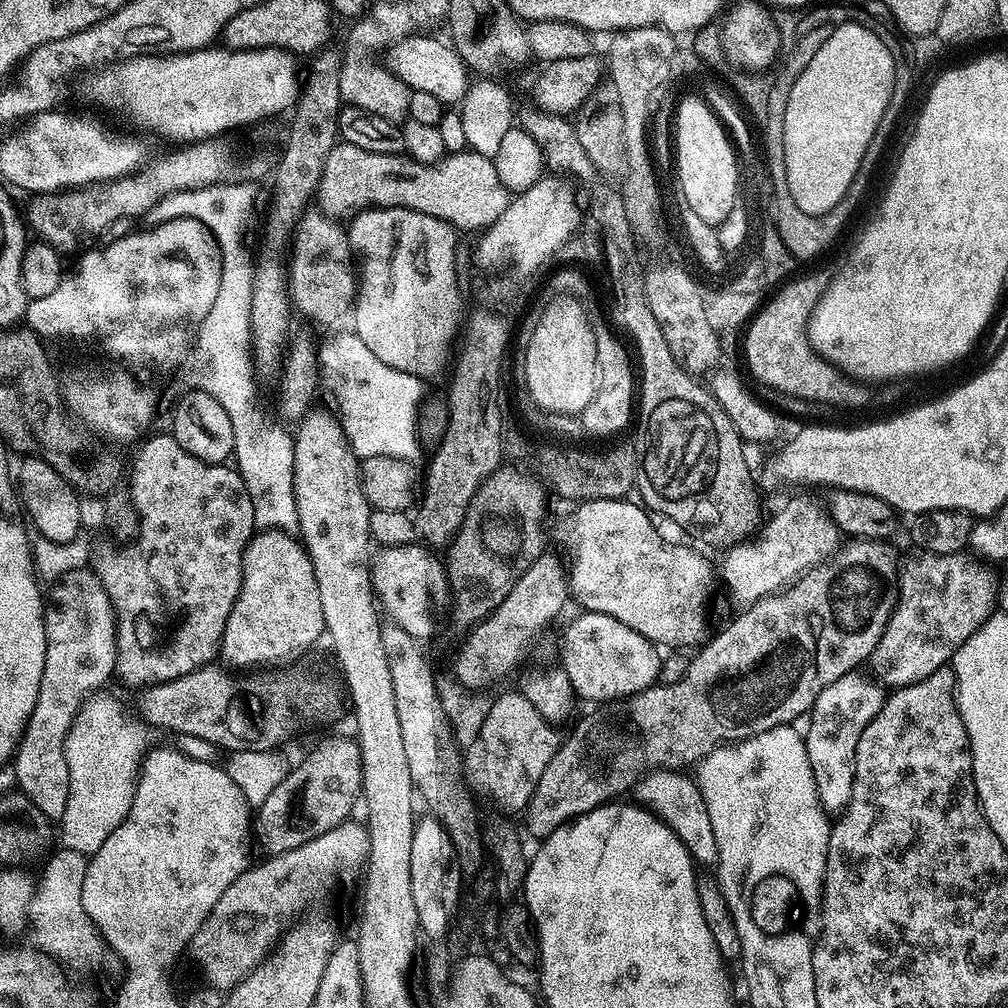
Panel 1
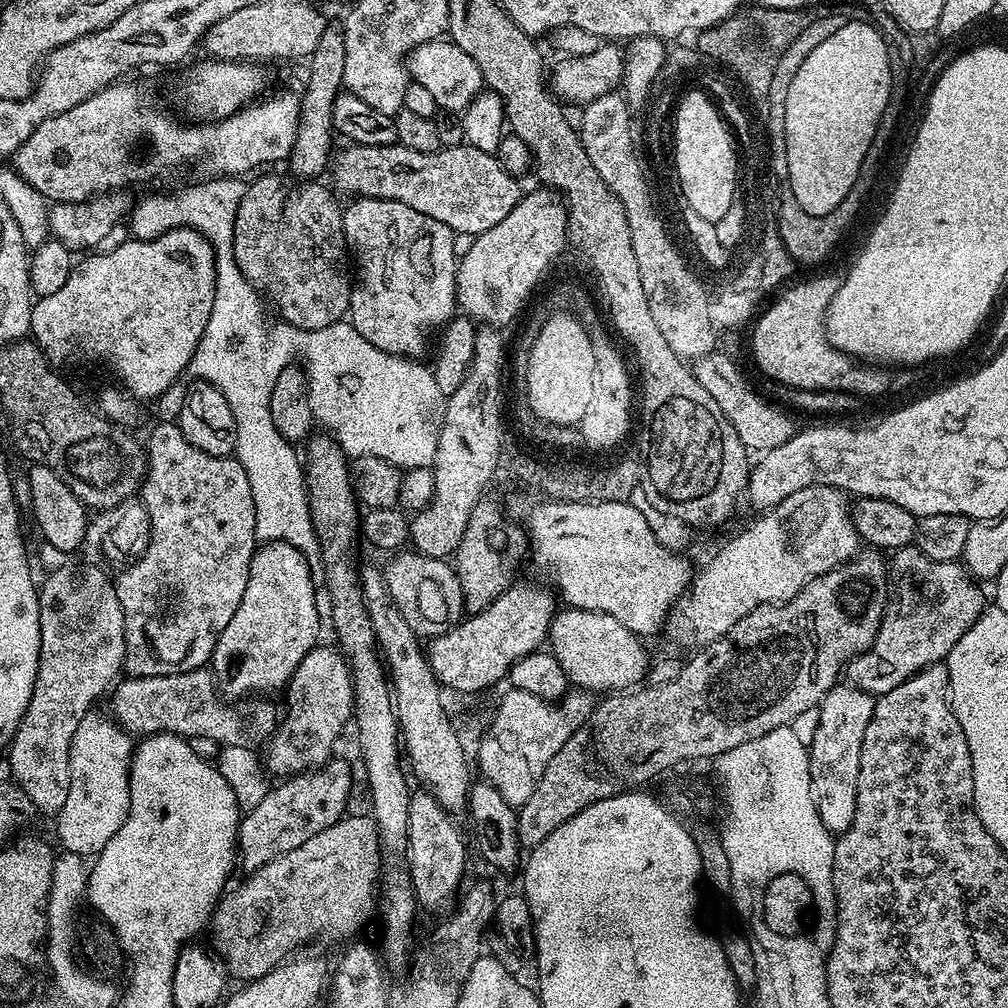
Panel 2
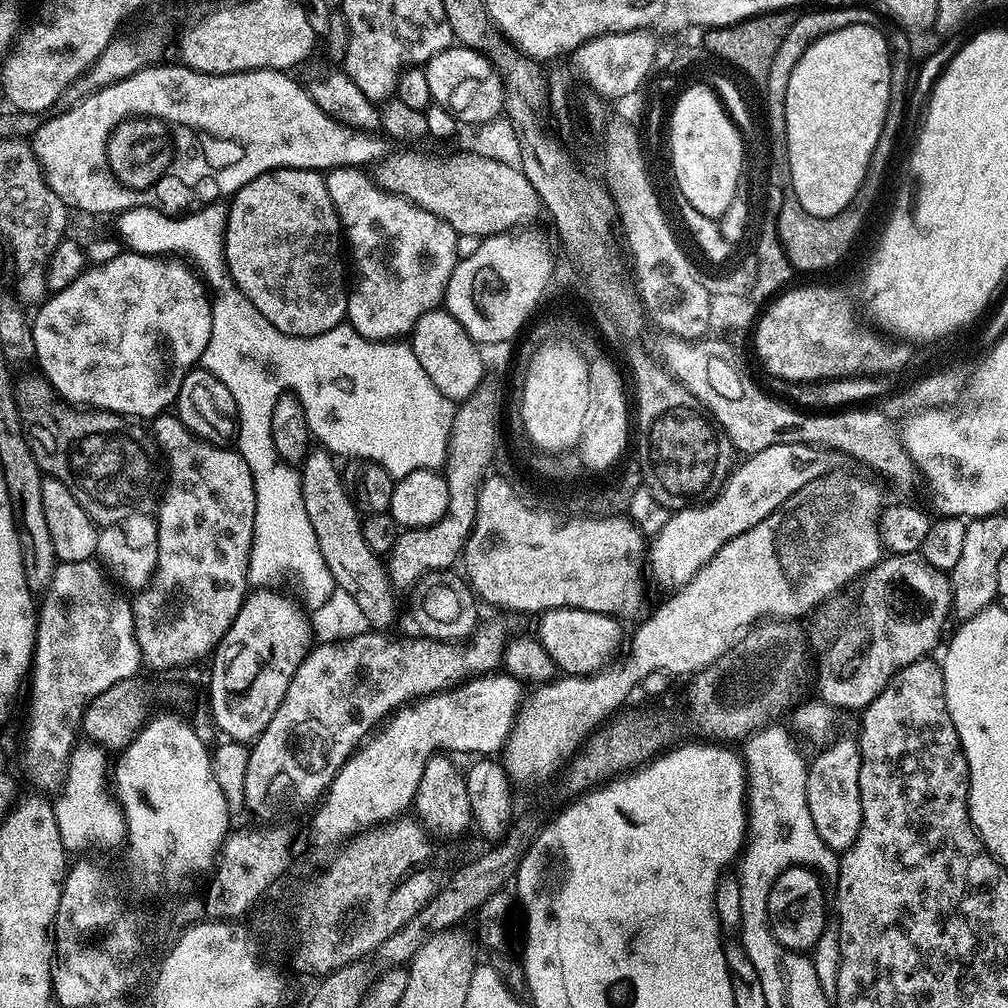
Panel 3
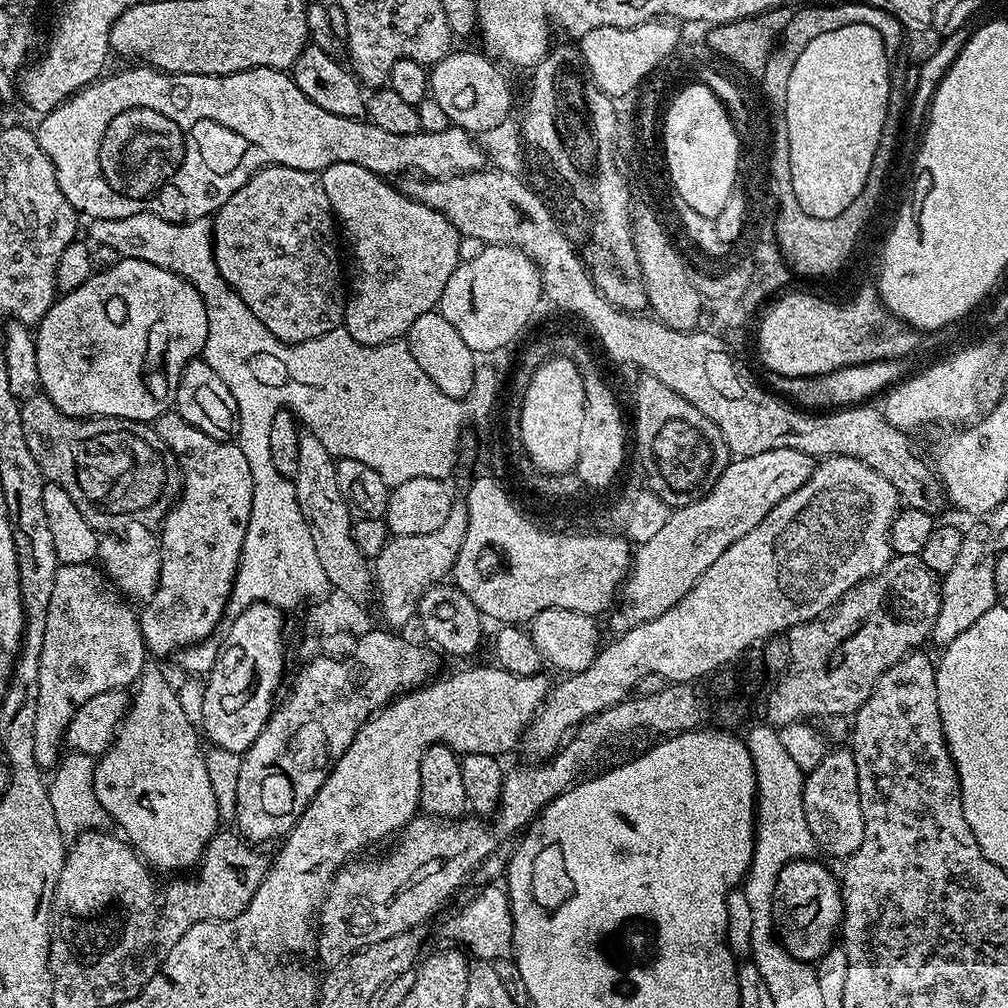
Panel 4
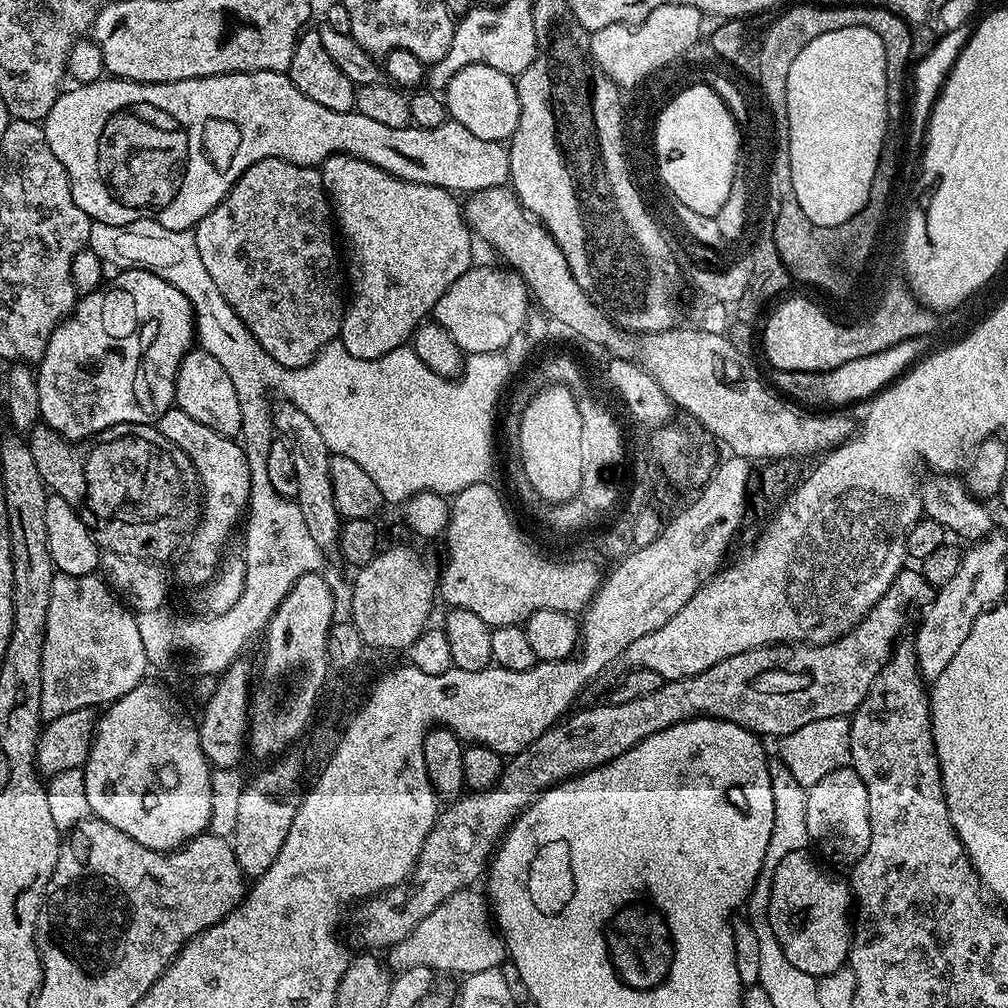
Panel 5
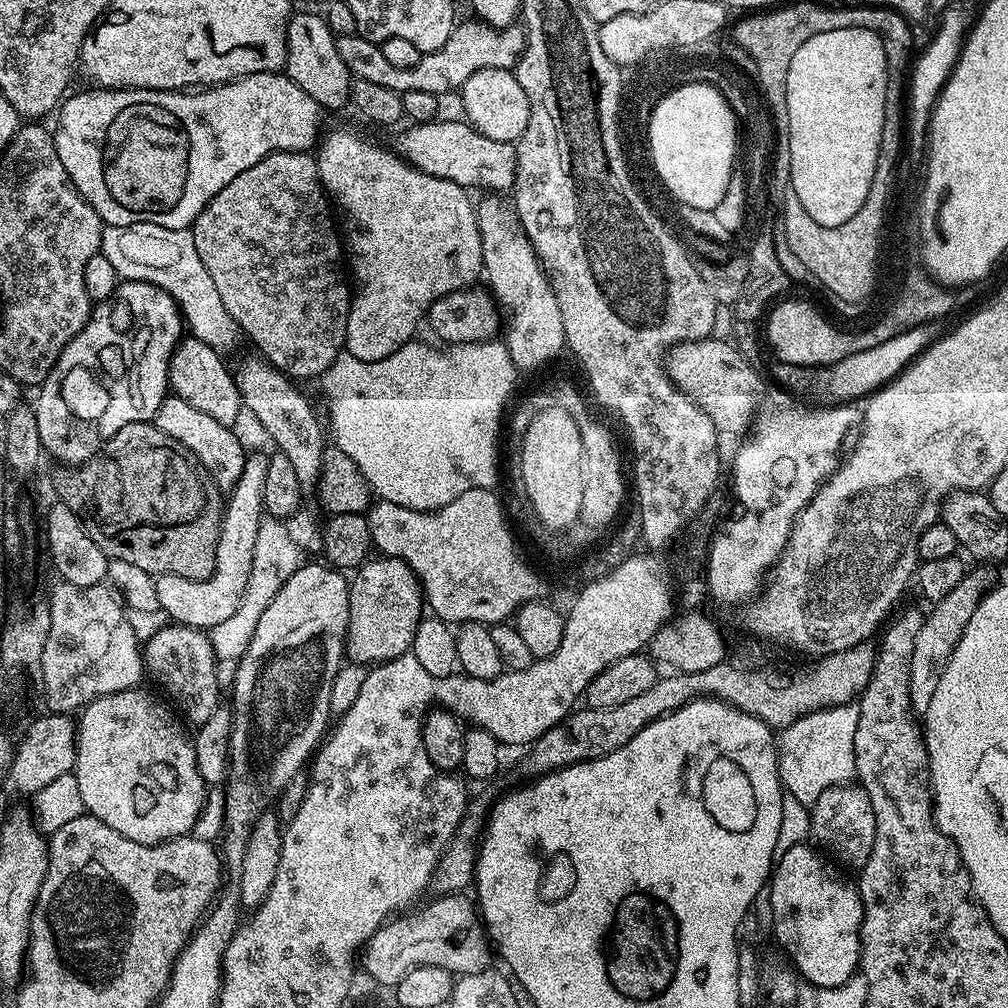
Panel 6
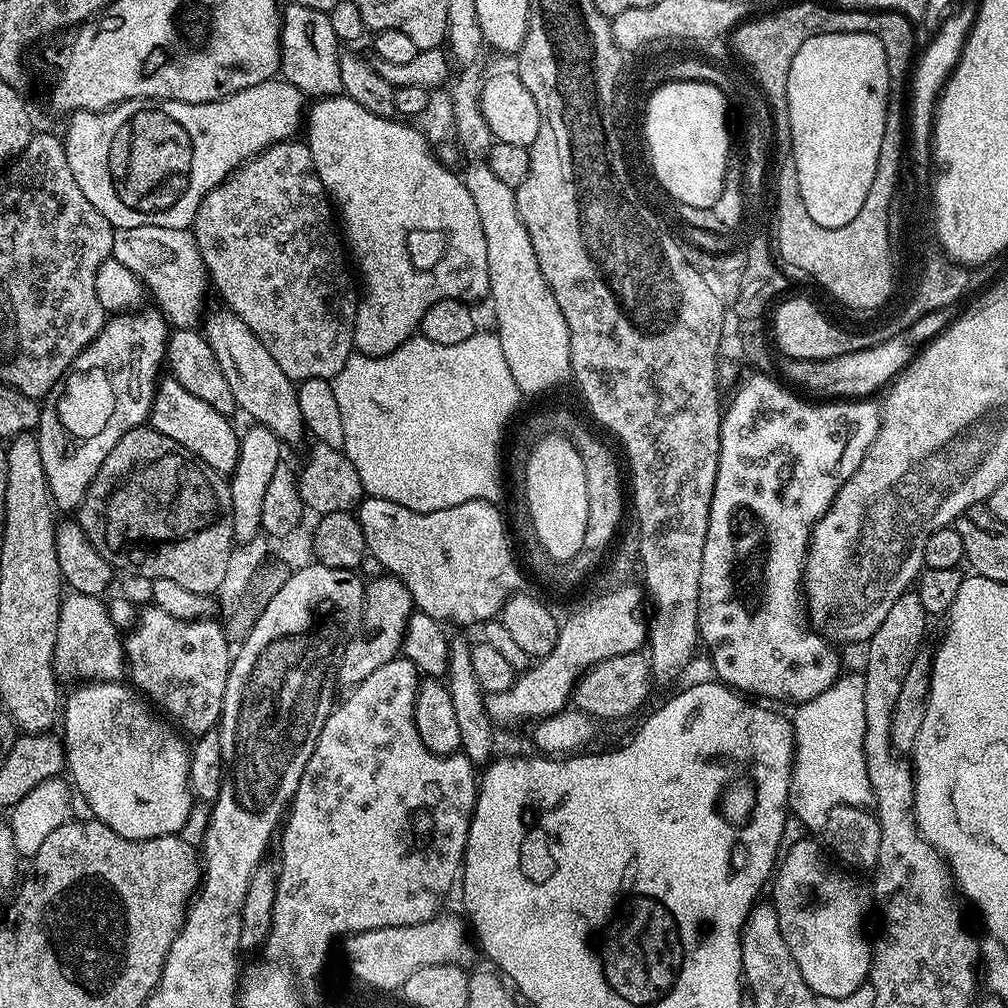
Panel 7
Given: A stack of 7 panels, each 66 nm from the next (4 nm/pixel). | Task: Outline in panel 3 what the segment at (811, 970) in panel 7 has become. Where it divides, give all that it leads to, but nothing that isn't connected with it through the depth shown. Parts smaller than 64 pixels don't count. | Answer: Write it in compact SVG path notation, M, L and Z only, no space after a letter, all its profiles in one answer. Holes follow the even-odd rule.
M785 868L771 881L766 892L768 928L772 937L784 948L807 953L815 948L830 912L824 909L824 888L821 877L811 868ZM773 883L773 884L772 884ZM821 884L821 885L820 885Z

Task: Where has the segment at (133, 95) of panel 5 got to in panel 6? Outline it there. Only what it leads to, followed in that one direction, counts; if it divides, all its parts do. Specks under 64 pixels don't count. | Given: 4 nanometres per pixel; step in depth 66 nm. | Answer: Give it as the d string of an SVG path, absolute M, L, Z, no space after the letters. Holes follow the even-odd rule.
M283 71L279 72L259 72L243 76L241 80L232 80L229 84L218 84L205 87L203 90L181 90L179 92L163 92L162 90L150 90L149 88L102 88L97 87L96 92L80 92L77 96L69 95L61 103L58 109L60 121L54 127L54 139L58 158L62 158L62 166L66 166L66 174L72 179L72 184L80 197L90 205L100 219L109 228L114 226L134 226L135 224L157 224L167 228L186 228L191 229L192 224L202 214L202 210L242 170L250 170L262 158L266 158L271 152L306 152L317 147L321 139L320 115L322 109L310 94L303 92L290 77ZM437 118L431 124L412 124L394 145L402 159L434 178L446 178L466 190L484 187L496 194L504 194L513 187L518 170L515 143L486 138L471 124L460 120Z

